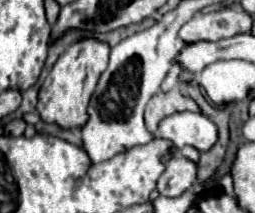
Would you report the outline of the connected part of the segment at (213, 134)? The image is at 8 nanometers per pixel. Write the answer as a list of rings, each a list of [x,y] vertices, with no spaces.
[[[177,112],[161,120],[155,136],[171,140],[177,148],[189,144],[207,152],[217,142],[217,126],[201,112]]]

